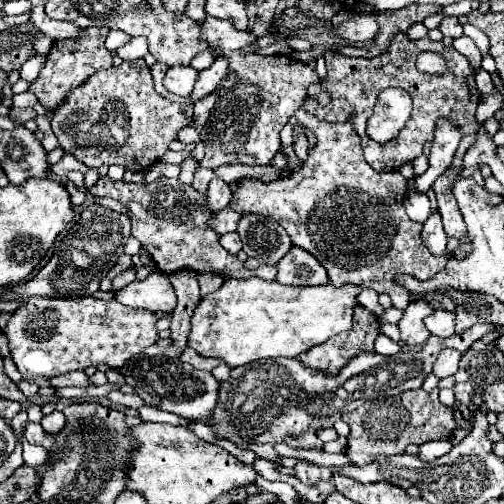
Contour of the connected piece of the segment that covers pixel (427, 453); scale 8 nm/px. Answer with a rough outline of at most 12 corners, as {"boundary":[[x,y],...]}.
{"boundary":[[449,439],[427,441],[419,447],[423,461],[433,461],[453,449]]}

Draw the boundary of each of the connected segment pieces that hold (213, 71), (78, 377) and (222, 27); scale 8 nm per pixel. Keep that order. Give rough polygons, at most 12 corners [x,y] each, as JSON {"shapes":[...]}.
{"shapes":[[[219,55],[199,73],[191,101],[197,101],[227,75],[229,59]],[[81,371],[53,377],[53,387],[89,387],[89,377]],[[205,17],[201,39],[215,51],[237,51],[255,39],[229,21]]]}

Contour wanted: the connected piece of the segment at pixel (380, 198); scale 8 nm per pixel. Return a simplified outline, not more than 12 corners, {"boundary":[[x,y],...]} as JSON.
{"boundary":[[295,117],[317,137],[289,179],[231,199],[327,269],[405,309],[395,273],[433,255],[399,193],[363,159],[351,117]]}

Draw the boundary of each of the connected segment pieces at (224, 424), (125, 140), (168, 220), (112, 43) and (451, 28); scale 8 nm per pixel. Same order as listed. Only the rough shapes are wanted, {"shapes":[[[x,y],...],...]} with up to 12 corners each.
{"shapes":[[[495,329],[363,351],[339,375],[285,357],[235,367],[219,437],[323,449],[357,399],[419,389],[441,349]],[[143,59],[101,69],[51,129],[89,169],[157,163],[193,105]],[[179,179],[89,193],[129,209],[133,237],[167,275],[276,279],[219,245],[207,195]],[[111,29],[105,41],[110,51],[125,45],[130,36],[119,29]],[[445,17],[439,29],[453,39],[463,35],[457,17]]]}

